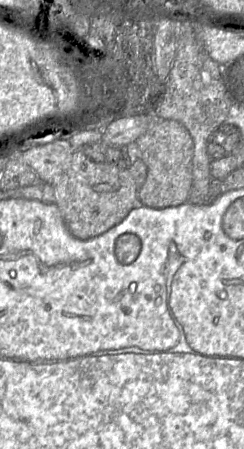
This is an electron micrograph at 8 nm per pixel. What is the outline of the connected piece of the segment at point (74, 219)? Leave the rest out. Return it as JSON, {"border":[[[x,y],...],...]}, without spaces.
{"border":[[[82,149],[73,152],[68,166],[54,183],[49,184],[54,186],[54,204],[59,208],[68,231],[80,240],[87,240],[105,233],[119,224],[133,208],[144,206],[139,203],[139,187],[129,173],[128,168],[120,168],[109,163],[94,162],[84,154]]]}

